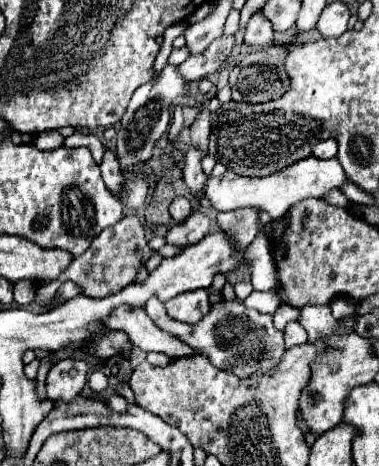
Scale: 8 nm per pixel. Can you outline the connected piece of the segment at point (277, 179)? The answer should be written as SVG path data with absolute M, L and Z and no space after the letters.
M305 157L293 165L289 165L283 171L277 171L273 175L267 177L243 177L237 175L233 171L227 171L221 177L209 177L205 187L203 187L203 195L211 201L211 205L217 211L233 211L233 209L241 209L241 207L257 207L261 211L267 211L271 215L271 219L279 219L281 215L287 213L287 209L303 199L309 197L321 197L325 195L329 189L339 187L345 183L345 173L341 169L341 163L333 157L333 159L317 159L317 157Z

